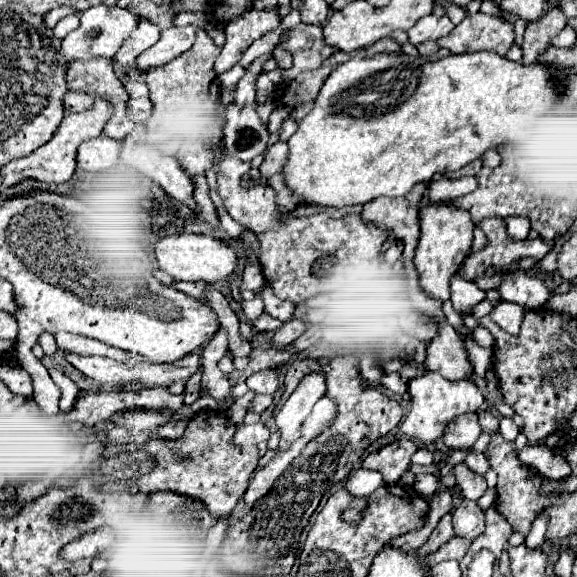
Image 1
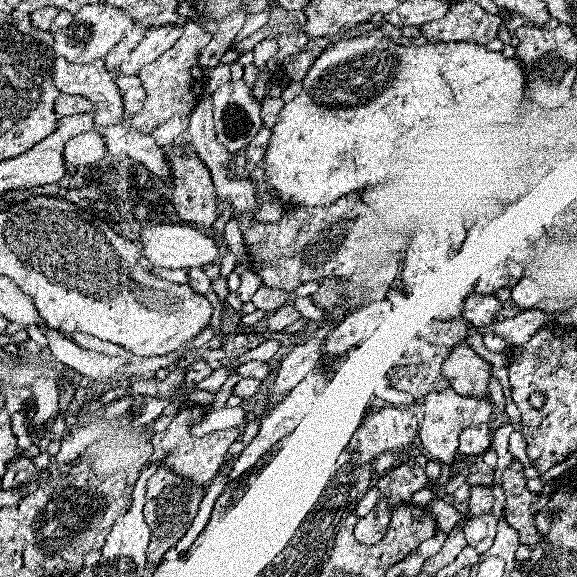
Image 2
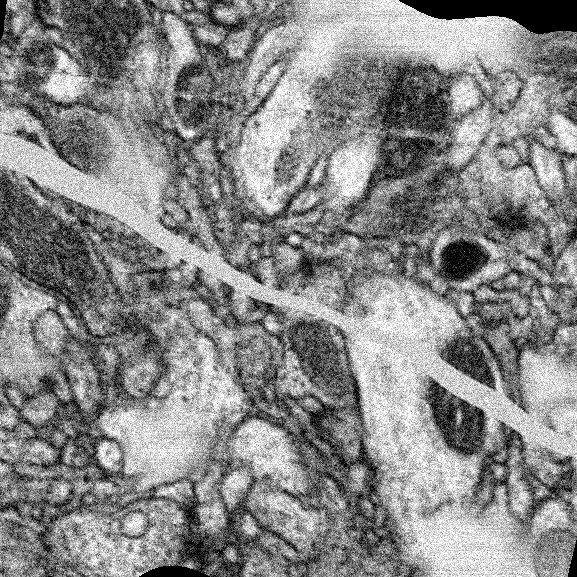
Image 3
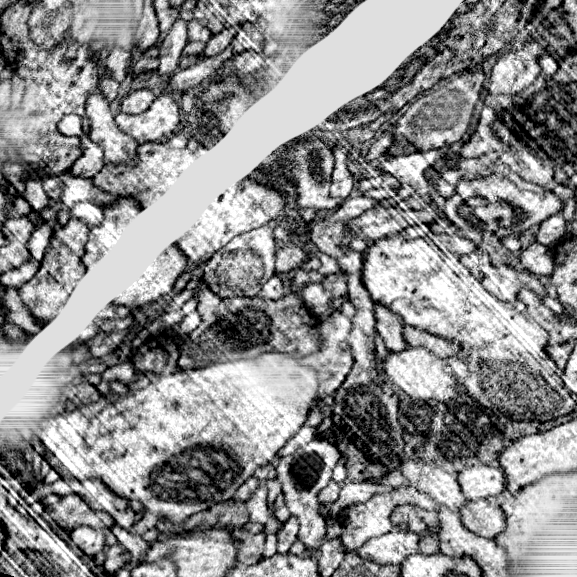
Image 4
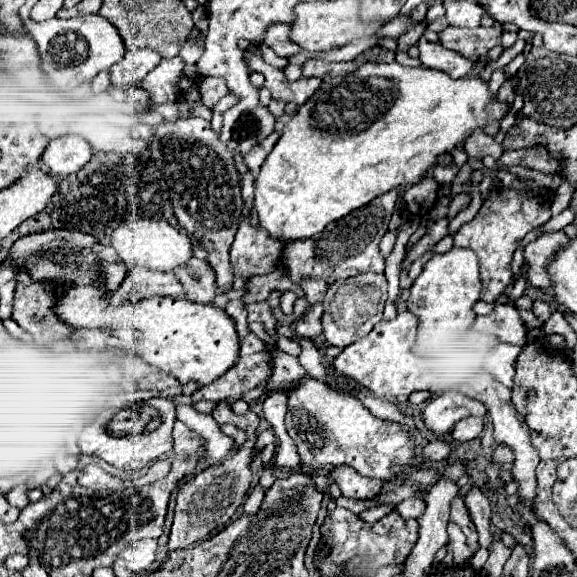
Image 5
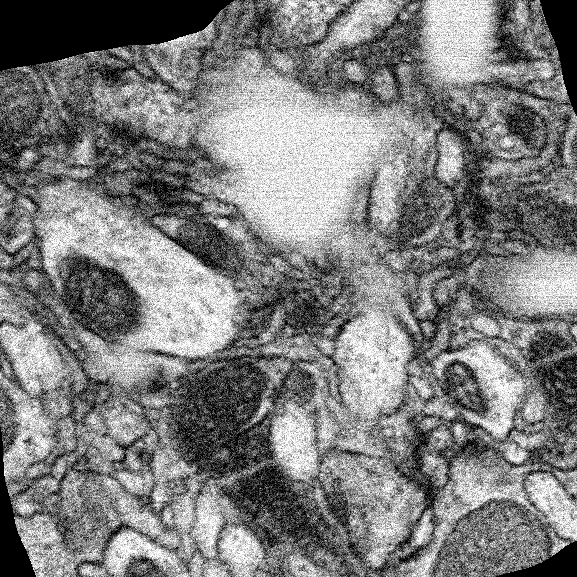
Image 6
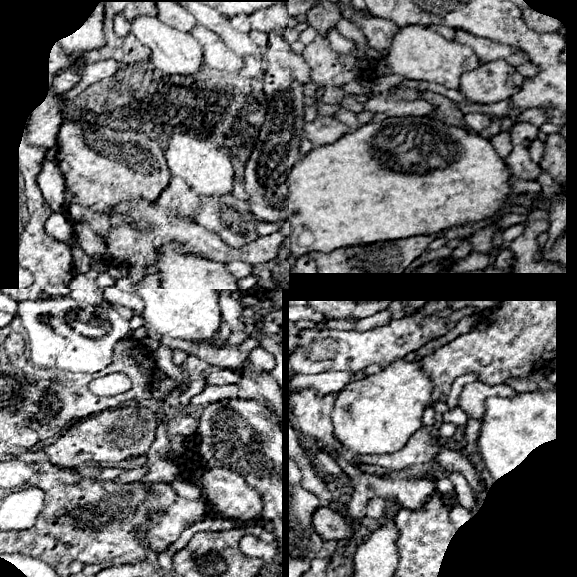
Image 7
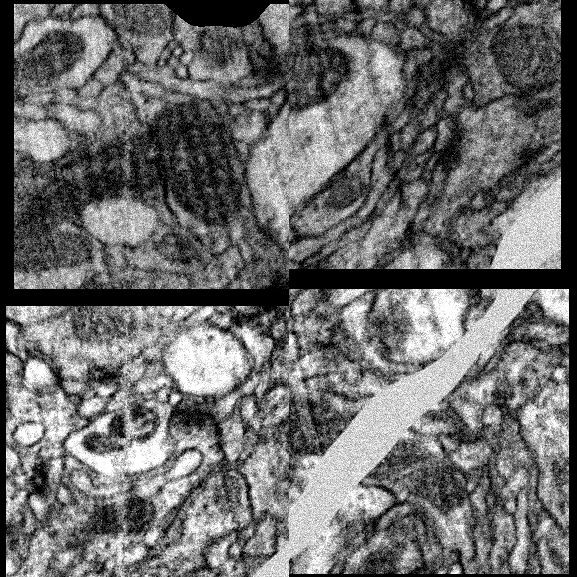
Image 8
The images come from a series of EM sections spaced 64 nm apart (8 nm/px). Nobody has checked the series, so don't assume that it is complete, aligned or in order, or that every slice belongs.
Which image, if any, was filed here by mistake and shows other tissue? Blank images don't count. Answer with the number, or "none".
none

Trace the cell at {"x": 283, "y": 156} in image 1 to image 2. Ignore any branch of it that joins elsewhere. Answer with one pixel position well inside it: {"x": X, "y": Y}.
{"x": 256, "y": 150}

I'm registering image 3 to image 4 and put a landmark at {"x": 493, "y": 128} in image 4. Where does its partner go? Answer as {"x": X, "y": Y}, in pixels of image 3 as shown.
{"x": 110, "y": 94}

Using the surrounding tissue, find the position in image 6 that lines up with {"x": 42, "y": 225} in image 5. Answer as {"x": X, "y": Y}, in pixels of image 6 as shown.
{"x": 314, "y": 542}

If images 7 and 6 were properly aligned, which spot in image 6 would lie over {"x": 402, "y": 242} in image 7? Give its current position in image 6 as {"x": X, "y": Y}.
{"x": 172, "y": 234}

